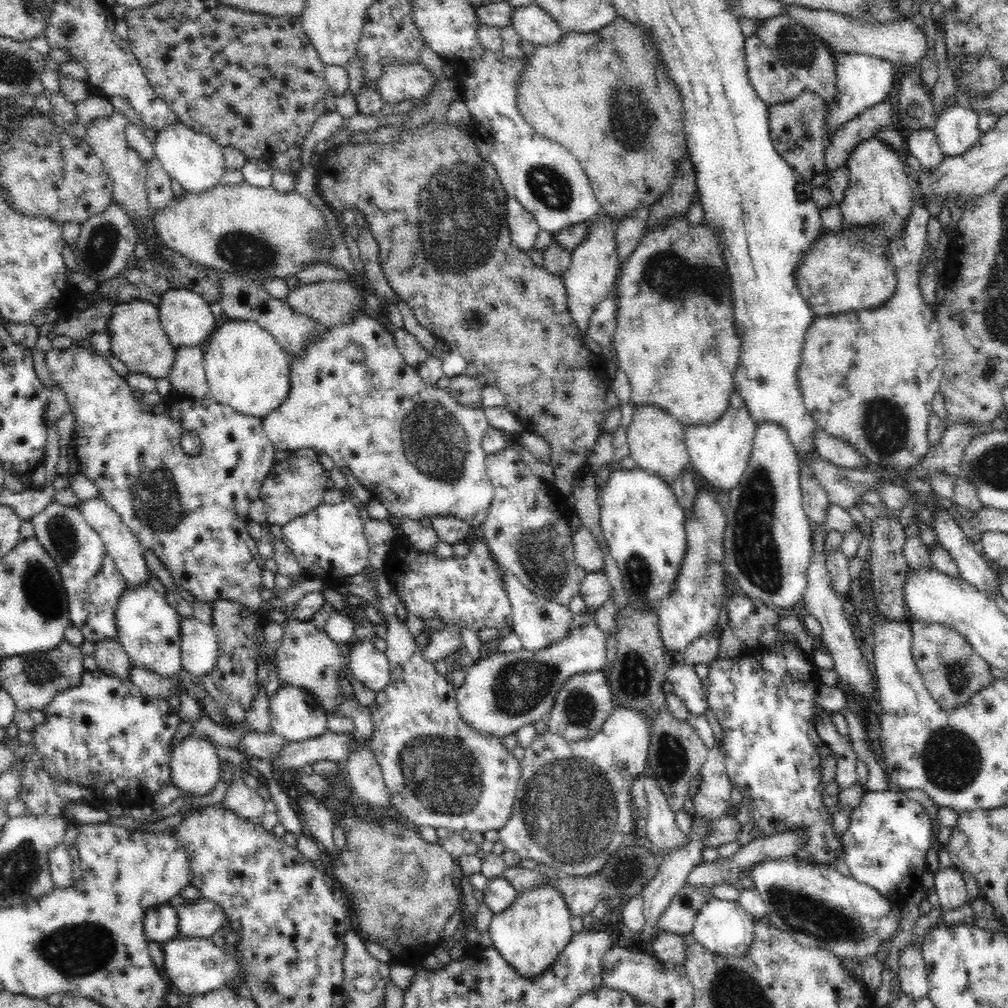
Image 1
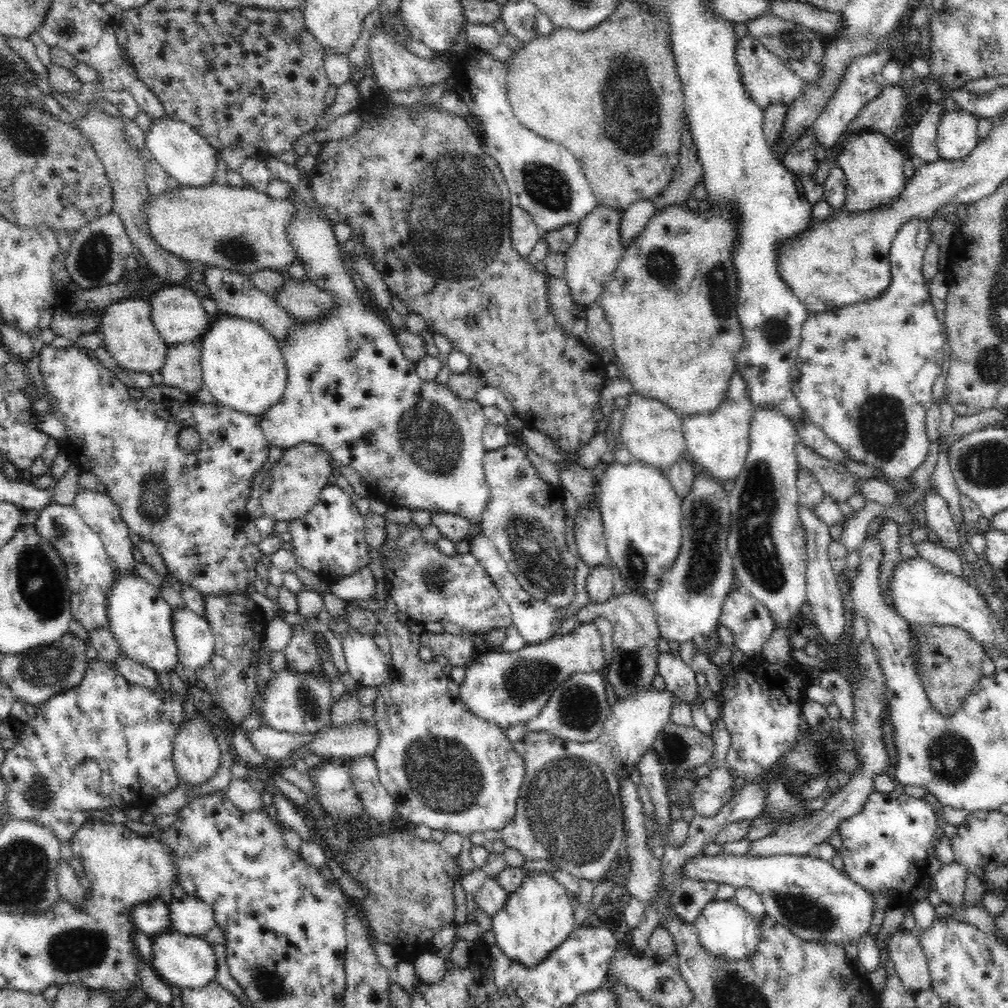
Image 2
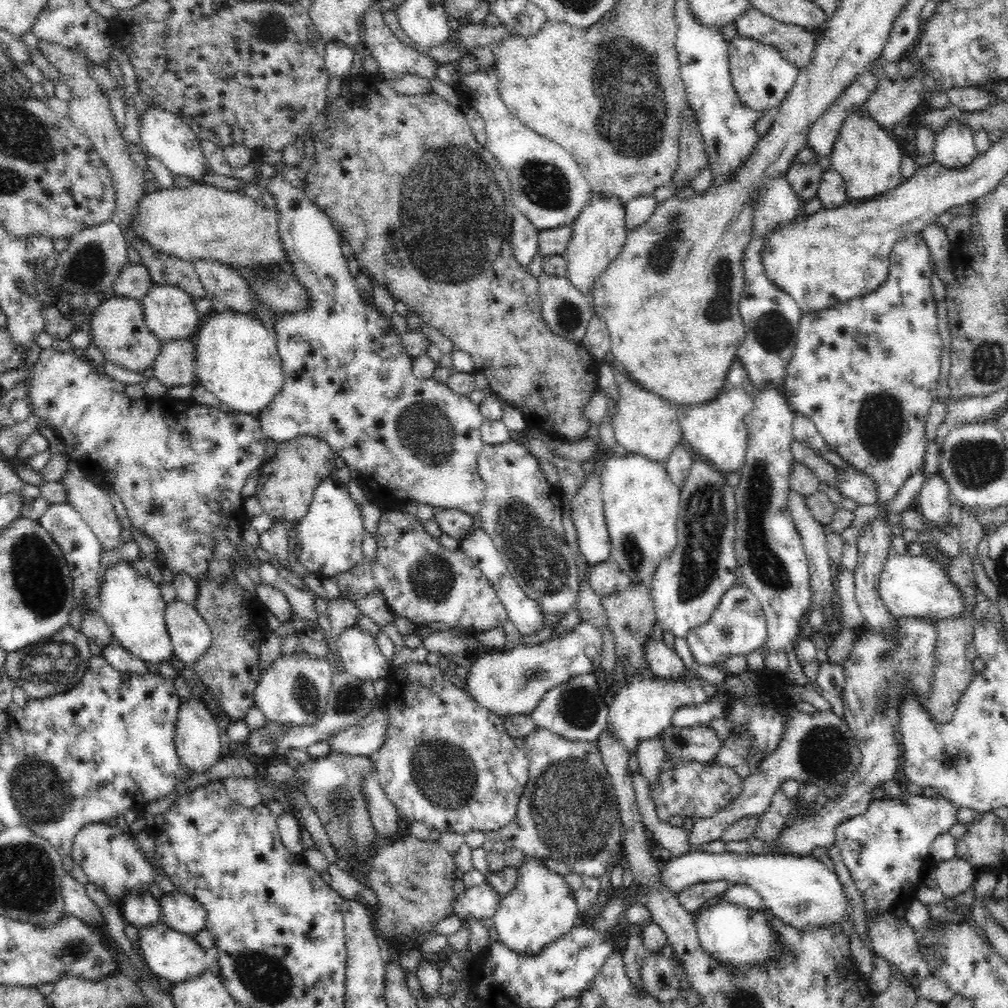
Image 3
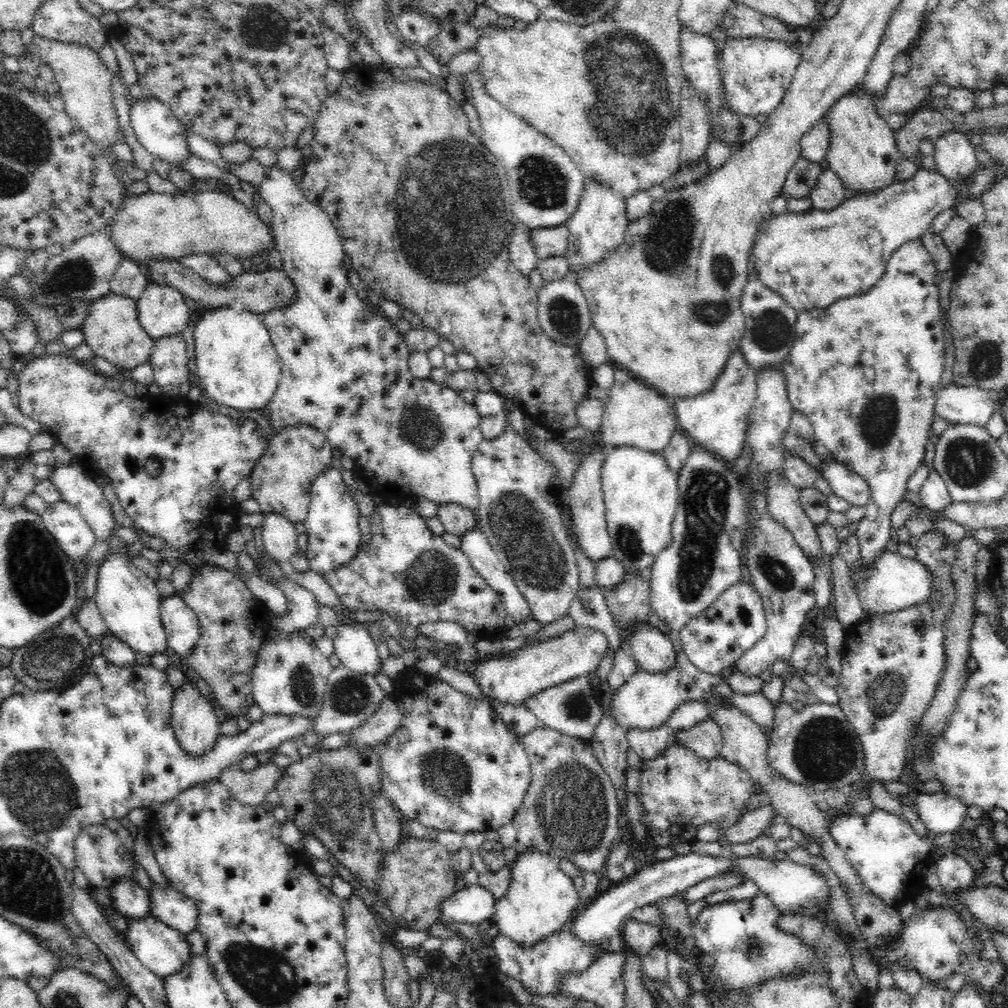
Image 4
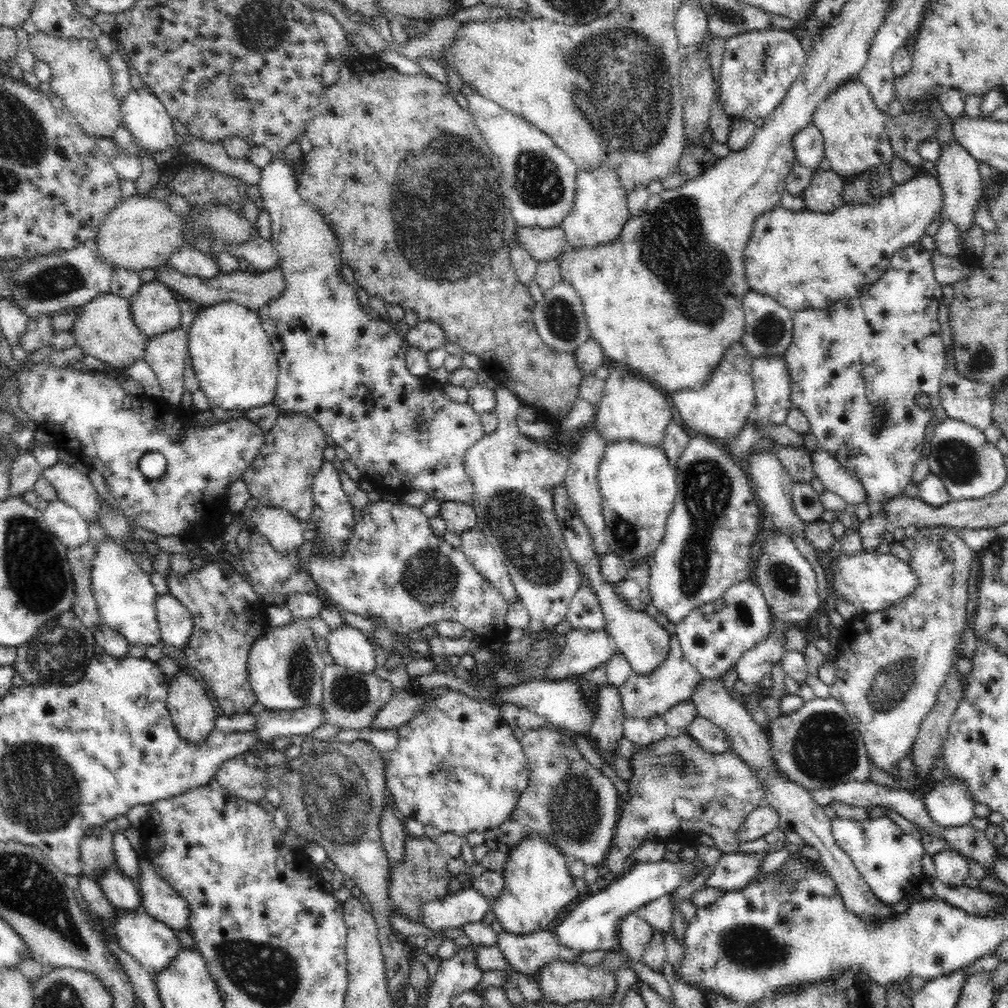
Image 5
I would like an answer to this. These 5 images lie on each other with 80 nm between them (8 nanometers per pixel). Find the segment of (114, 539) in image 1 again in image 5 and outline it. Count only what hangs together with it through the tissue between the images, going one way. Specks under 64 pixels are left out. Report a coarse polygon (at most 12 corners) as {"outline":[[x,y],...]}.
{"outline":[[59,461],[43,477],[59,500],[99,522],[101,498],[86,474]]}

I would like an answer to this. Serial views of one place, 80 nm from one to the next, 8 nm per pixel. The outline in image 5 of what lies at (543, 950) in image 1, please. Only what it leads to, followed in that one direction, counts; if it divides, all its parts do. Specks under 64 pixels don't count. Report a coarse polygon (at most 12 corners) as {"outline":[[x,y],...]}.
{"outline":[[558,846],[510,848],[490,909],[508,934],[549,931],[583,897]]}

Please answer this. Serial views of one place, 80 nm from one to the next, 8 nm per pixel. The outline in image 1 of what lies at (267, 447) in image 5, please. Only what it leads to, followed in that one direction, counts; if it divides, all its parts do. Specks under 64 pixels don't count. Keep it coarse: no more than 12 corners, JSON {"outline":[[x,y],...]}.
{"outline":[[302,448],[259,490],[268,523],[283,527],[322,503],[330,472]]}

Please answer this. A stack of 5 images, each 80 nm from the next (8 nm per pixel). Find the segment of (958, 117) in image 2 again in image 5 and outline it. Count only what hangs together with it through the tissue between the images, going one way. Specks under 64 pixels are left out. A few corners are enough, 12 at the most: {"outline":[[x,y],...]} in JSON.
{"outline":[[960,144],[936,160],[940,216],[966,239],[985,199],[979,162]]}

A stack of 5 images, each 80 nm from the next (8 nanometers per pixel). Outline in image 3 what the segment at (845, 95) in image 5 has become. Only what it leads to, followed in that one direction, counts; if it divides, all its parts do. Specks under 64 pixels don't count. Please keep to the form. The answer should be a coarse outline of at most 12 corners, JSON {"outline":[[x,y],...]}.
{"outline":[[862,107],[830,155],[850,203],[904,181],[895,136]]}

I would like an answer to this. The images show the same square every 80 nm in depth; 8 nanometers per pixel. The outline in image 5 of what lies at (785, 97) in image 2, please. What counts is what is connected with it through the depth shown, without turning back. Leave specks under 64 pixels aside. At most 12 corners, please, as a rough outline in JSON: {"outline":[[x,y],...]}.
{"outline":[[774,27],[724,43],[718,104],[765,119],[802,74],[806,51]]}

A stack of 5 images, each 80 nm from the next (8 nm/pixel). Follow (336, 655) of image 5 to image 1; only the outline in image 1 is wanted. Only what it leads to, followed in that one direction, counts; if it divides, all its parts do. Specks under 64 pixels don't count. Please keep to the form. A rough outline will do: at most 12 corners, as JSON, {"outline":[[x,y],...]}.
{"outline":[[348,641],[350,673],[374,692],[390,682],[389,660],[372,641]]}

